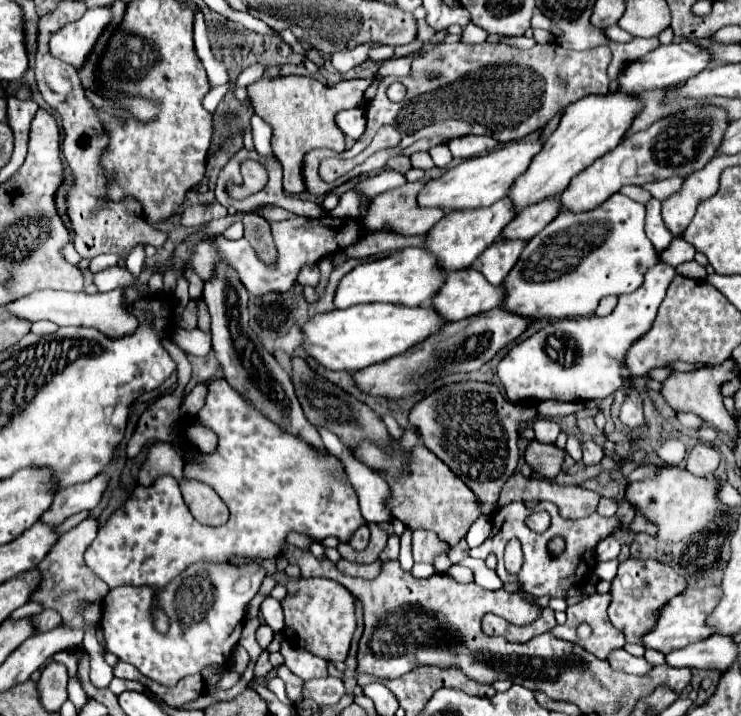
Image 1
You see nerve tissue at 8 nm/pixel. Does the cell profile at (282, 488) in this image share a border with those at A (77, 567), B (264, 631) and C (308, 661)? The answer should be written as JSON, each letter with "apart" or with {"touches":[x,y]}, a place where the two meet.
{"A":{"touches":[89,567]},"B":"apart","C":"apart"}

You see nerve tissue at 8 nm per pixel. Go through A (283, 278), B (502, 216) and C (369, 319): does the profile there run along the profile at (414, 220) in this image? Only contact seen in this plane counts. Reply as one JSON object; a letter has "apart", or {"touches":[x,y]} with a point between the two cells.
{"A":{"touches":[364,226]},"B":{"touches":[435,224]},"C":"apart"}

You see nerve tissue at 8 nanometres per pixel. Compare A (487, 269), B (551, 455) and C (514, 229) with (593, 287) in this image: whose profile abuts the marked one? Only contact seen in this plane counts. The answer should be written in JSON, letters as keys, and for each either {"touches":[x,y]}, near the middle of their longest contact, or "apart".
{"A":{"touches":[516,263]},"B":"apart","C":{"touches":[545,226]}}

